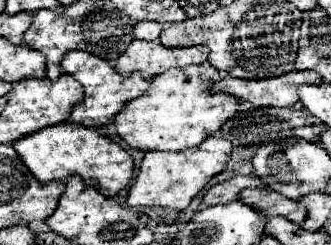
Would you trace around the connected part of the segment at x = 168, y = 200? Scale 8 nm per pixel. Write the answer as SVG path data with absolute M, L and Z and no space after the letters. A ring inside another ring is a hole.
M213 135L207 137L203 143L189 147L185 151L147 151L141 161L135 183L127 193L127 205L131 207L157 205L163 209L181 211L211 181L213 175L223 171L225 163L229 161L229 155L231 155L231 141L221 137L217 139Z

